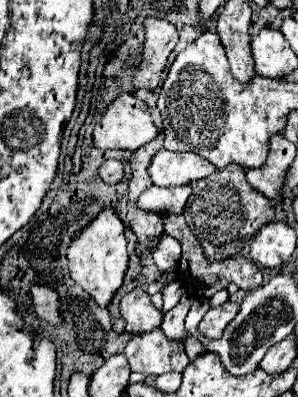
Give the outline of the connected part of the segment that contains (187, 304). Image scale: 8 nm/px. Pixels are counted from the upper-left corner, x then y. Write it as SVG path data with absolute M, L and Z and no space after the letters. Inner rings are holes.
M183 294L179 306L165 314L161 330L169 340L185 340L187 338L187 330L185 330L183 322L185 322L185 316L187 316L187 312L191 308L191 302L193 302L193 296L191 294Z

